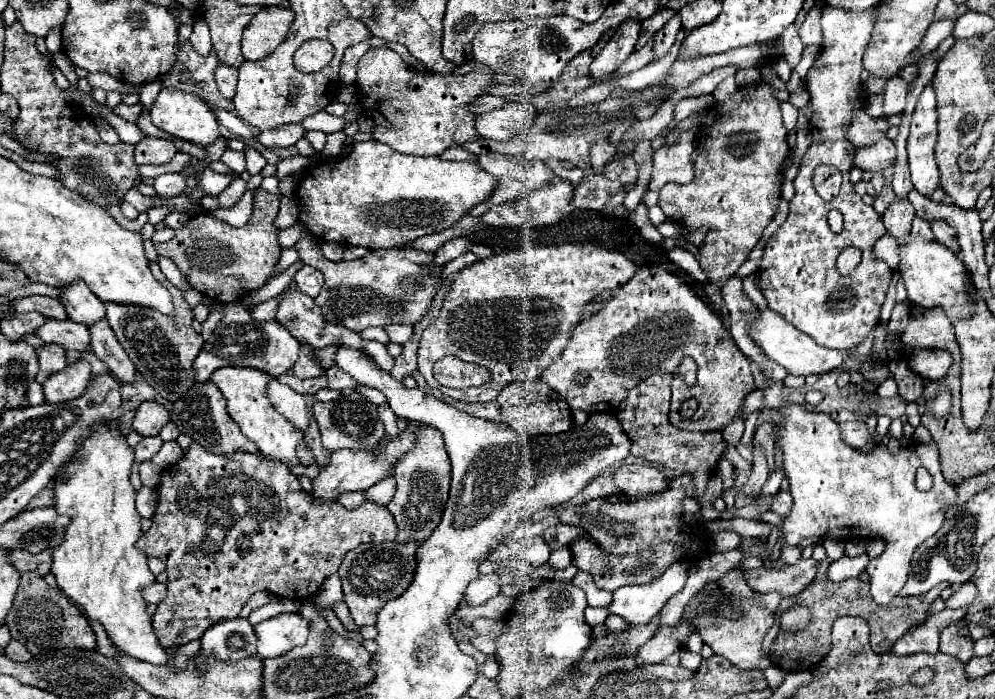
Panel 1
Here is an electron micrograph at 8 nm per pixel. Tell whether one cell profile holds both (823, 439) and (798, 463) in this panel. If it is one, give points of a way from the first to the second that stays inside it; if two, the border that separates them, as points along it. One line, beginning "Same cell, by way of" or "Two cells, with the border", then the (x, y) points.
Same cell, by way of (807, 447)

